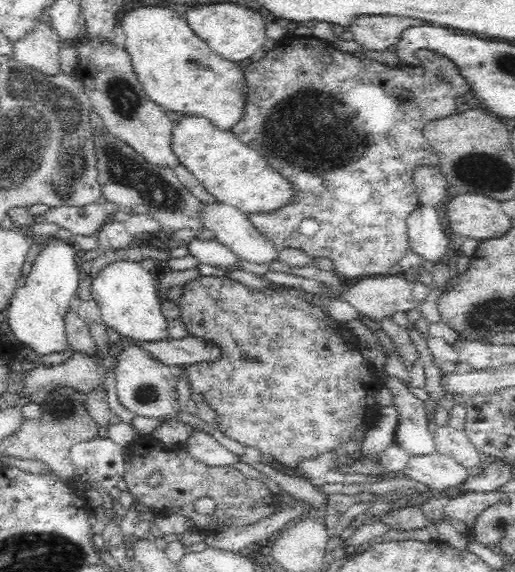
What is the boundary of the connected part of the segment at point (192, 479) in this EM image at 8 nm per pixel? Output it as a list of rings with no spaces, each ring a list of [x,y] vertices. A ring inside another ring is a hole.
[[[147,436],[140,437],[138,440],[134,440],[128,449],[128,462],[125,465],[125,471],[123,472],[123,480],[127,484],[127,492],[130,492],[134,503],[145,506],[150,511],[157,515],[169,515],[171,513],[179,513],[188,517],[194,523],[194,527],[200,530],[207,530],[206,520],[208,516],[198,513],[194,509],[194,502],[202,497],[210,497],[216,501],[215,512],[218,518],[234,517],[234,525],[249,525],[258,519],[270,516],[274,510],[280,510],[282,508],[281,502],[276,500],[273,494],[270,492],[266,484],[258,479],[252,477],[246,477],[238,468],[234,466],[210,466],[200,459],[194,458],[191,455],[191,451],[188,450],[186,443],[172,443],[164,444],[156,439]],[[158,472],[162,474],[162,482],[158,486],[150,487],[148,485],[148,478],[151,474]]]

